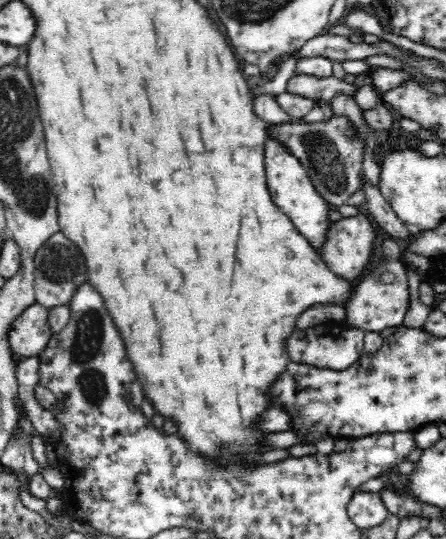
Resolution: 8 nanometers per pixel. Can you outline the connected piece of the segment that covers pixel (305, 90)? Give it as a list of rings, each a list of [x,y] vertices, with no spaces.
[[[294,73],[287,82],[287,89],[289,93],[296,93],[302,97],[310,97],[314,104],[320,99],[322,102],[330,104],[335,94],[344,94],[345,96],[354,96],[357,94],[357,89],[354,83],[348,84],[332,77],[316,77],[314,75]]]

